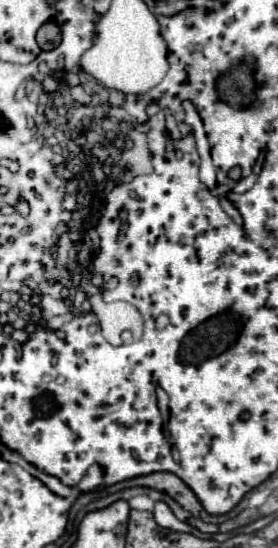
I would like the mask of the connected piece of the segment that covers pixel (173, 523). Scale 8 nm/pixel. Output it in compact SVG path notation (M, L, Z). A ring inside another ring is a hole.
M157 502L157 504L155 504L155 522L157 522L161 528L183 532L183 522L177 520L177 516L171 512L171 508L169 508L165 502Z

